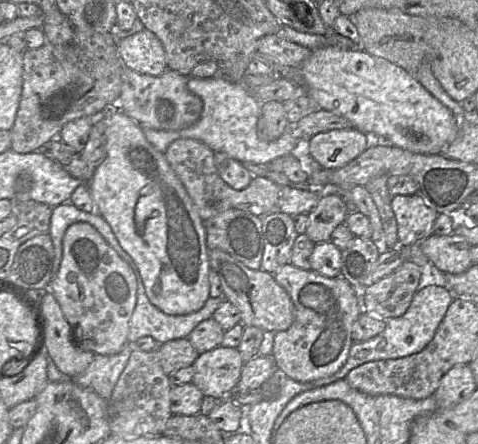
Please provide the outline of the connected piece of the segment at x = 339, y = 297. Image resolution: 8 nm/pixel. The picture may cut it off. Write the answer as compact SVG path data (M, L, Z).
M290 263L279 267L273 277L286 290L294 306L291 326L274 334L271 357L277 370L301 383L334 374L345 364L353 344L352 328L363 311L360 290L340 276L327 278Z

